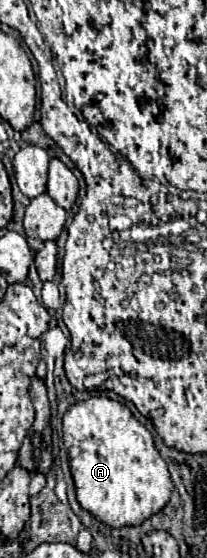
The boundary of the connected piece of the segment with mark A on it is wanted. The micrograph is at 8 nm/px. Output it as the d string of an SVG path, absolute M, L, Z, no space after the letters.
M104 396L88 398L64 414L62 426L76 498L98 522L110 528L138 526L168 504L174 488L168 466L158 454L152 434L124 404Z

